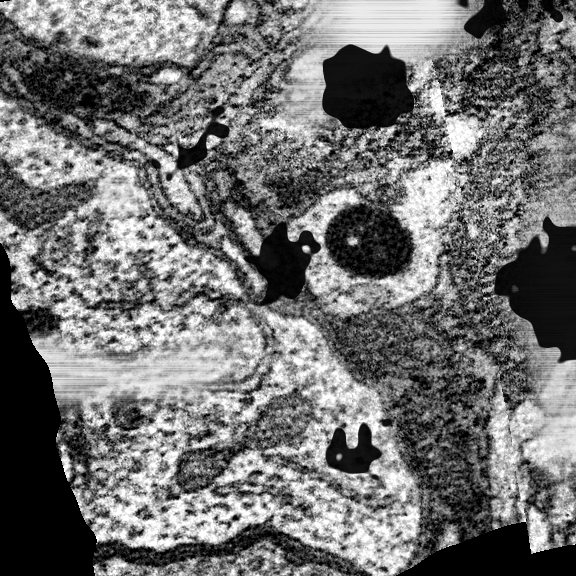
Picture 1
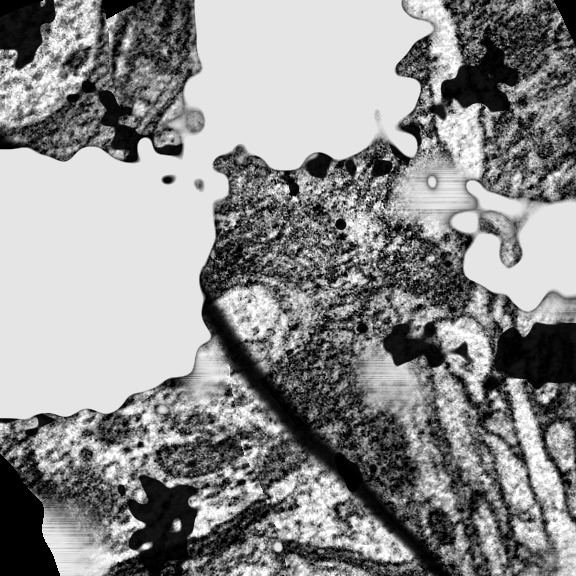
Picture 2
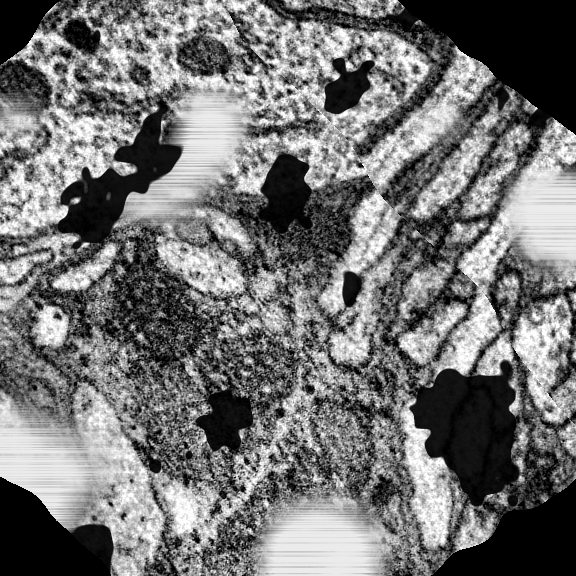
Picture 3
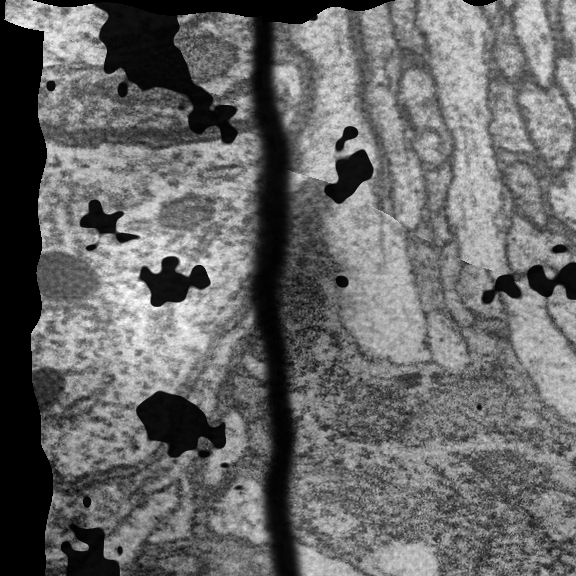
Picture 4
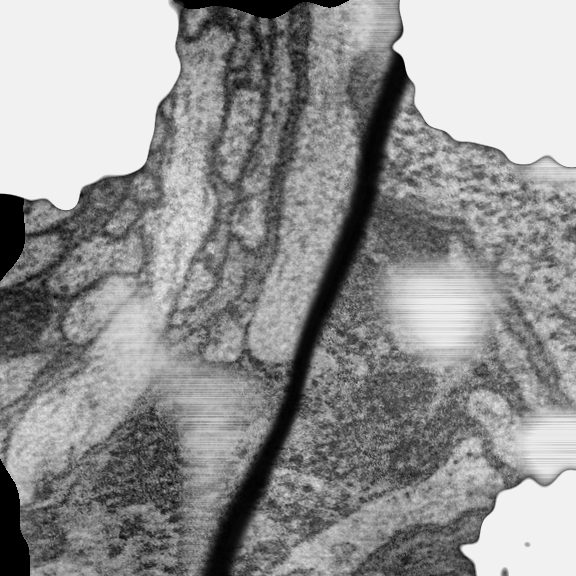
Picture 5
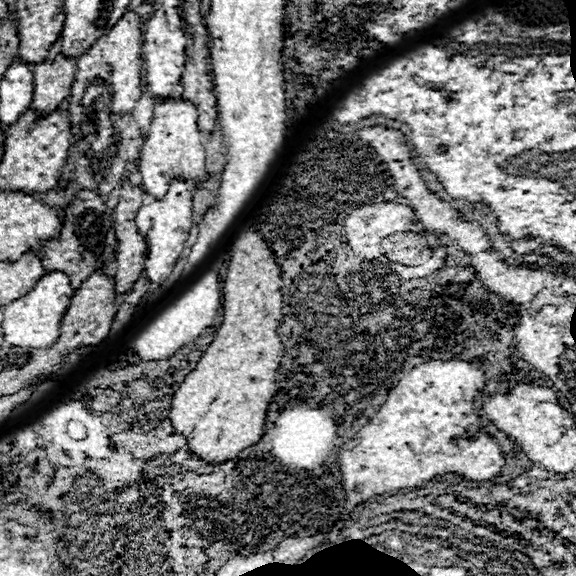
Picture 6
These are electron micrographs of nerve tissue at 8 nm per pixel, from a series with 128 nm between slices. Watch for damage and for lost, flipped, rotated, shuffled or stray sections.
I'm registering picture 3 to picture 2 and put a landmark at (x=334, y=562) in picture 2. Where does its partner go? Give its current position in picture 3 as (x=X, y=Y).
(x=345, y=13)

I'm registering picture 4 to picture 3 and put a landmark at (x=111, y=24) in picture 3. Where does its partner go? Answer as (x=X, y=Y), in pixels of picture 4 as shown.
(x=75, y=246)

